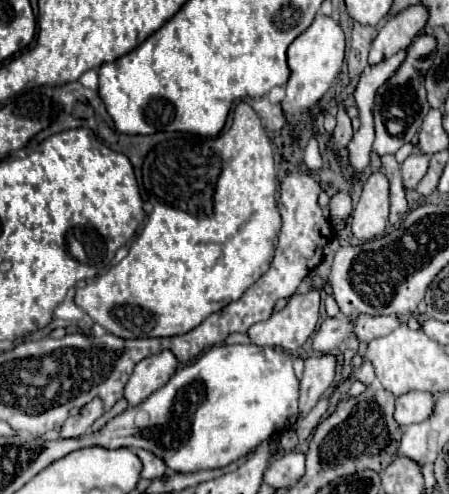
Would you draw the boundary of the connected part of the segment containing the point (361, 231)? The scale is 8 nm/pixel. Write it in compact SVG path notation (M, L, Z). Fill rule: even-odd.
M373 173L363 185L357 209L351 215L351 231L357 239L381 237L389 223L389 181L383 173Z

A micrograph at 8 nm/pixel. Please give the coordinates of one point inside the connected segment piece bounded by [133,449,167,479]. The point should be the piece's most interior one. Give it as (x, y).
(153, 467)

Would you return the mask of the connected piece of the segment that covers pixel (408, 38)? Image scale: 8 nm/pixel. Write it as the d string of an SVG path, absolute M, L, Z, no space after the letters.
M415 5L399 13L399 17L387 19L373 41L369 65L377 65L383 59L395 55L399 49L407 49L419 35L419 31L425 27L425 23L427 23L427 9L423 9L423 5Z

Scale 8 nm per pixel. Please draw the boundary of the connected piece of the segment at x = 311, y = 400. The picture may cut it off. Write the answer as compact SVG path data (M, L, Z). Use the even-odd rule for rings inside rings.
M317 355L305 359L305 371L299 387L299 411L297 415L289 417L283 431L295 429L297 421L305 417L315 407L315 403L325 395L325 391L331 387L335 379L335 365L337 361L331 355Z

